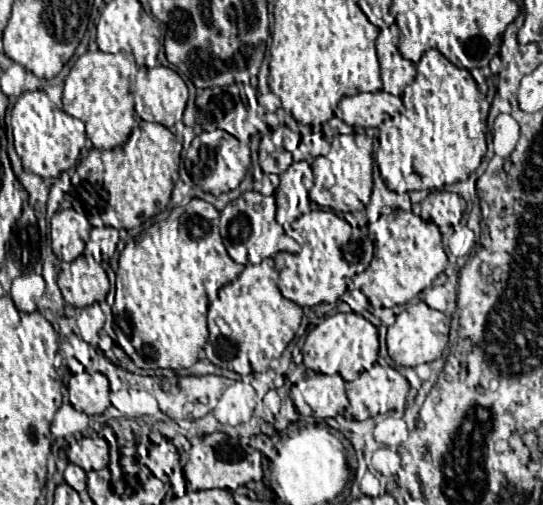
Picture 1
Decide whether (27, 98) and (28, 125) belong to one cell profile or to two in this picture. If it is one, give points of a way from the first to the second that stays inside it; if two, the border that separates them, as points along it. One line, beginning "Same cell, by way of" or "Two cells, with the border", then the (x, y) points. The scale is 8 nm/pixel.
Same cell, by way of (27, 108)

